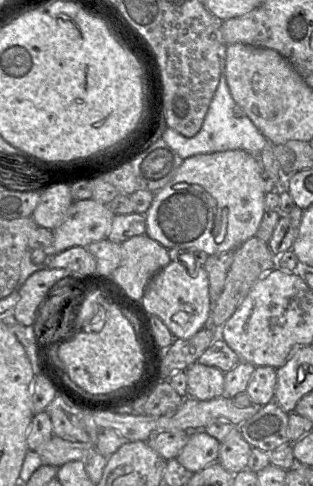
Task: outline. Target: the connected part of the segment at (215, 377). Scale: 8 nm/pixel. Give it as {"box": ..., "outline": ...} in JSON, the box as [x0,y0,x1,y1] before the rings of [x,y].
{"box":[185,362,225,401],"outline":[[[195,362],[185,371],[190,398],[205,401],[224,395],[225,373],[219,368]]]}

